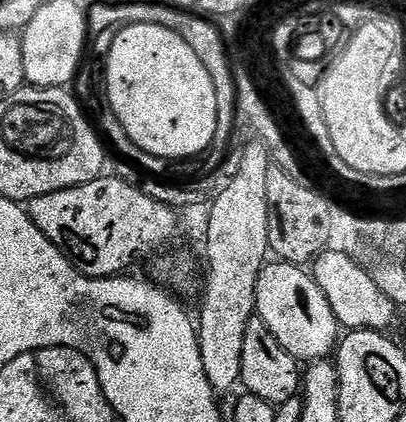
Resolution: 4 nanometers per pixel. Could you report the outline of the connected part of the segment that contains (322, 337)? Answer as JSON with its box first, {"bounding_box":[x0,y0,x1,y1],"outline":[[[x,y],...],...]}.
{"bounding_box":[256,262,339,362],"outline":[[[269,262],[262,268],[257,283],[256,315],[267,322],[279,346],[299,362],[316,362],[334,355],[339,343],[339,325],[327,294],[302,265]]]}

